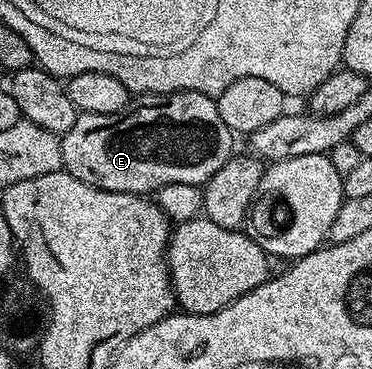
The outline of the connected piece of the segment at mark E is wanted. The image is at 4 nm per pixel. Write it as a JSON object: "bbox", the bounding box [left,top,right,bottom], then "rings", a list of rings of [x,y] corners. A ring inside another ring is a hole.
{"bbox":[62,90,236,195],"rings":[[[178,90],[172,94],[148,94],[140,106],[132,105],[121,114],[85,114],[62,134],[63,167],[77,180],[118,194],[150,195],[167,184],[191,184],[202,187],[233,157],[231,145],[236,135],[221,120],[218,101],[212,95]]]}

